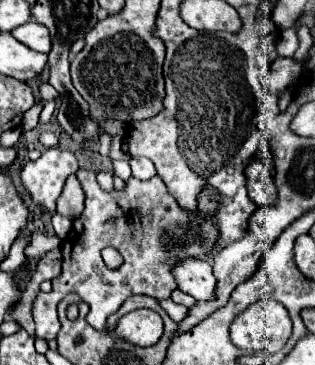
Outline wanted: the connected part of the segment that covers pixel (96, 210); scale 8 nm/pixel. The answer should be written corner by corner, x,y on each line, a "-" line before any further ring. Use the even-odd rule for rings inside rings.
80,168
76,178
86,194
84,212
74,220
74,230
66,236
66,240
62,240
62,274
52,278
50,294
38,294
32,310
36,336
48,342
54,340
60,330
56,306
66,294
76,292
84,302
88,302
88,324
98,332
108,332
108,316
114,314
128,296
146,294
156,300
168,300
170,294
178,288
172,276
176,260
190,256
208,258
208,252
214,248
220,236
216,222
212,222
208,214
180,208
160,176
154,176
146,182
131,176
125,181
126,186
122,191
112,192
106,192
98,186
96,174
92,170
-
104,246
114,246
124,258
124,264
116,272
108,270
102,262
100,252

